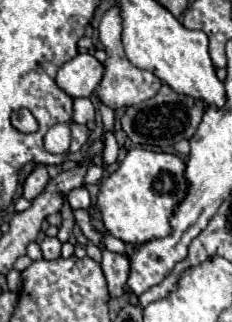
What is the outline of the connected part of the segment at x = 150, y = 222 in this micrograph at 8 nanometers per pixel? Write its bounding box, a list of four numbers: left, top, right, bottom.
[96,148,186,244]

